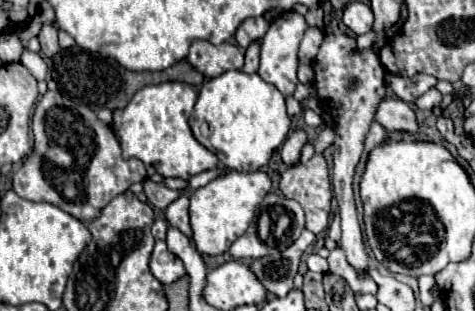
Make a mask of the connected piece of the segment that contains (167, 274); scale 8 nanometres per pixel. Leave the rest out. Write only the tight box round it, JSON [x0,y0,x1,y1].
[149,241,185,283]

